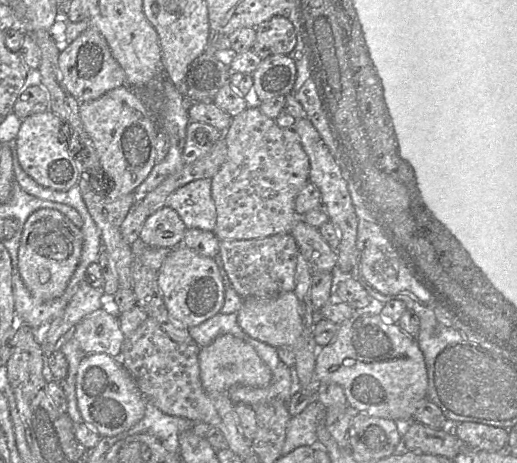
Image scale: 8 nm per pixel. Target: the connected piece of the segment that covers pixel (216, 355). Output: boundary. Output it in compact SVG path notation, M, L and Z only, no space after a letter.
M224 334L198 352L200 378L203 387L210 392L227 392L234 385L250 387L266 387L272 373L269 367L259 357L254 348L231 334Z

